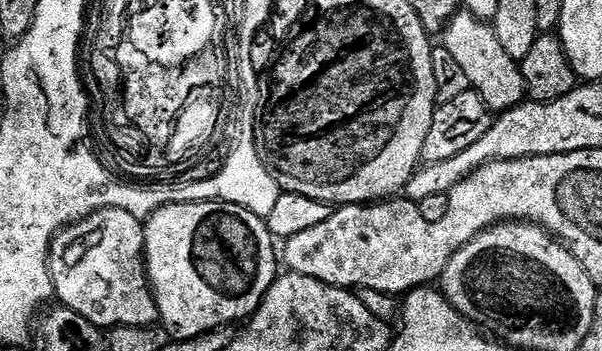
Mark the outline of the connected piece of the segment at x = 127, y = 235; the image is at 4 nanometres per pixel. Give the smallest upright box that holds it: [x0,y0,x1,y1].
[47,208,158,328]

